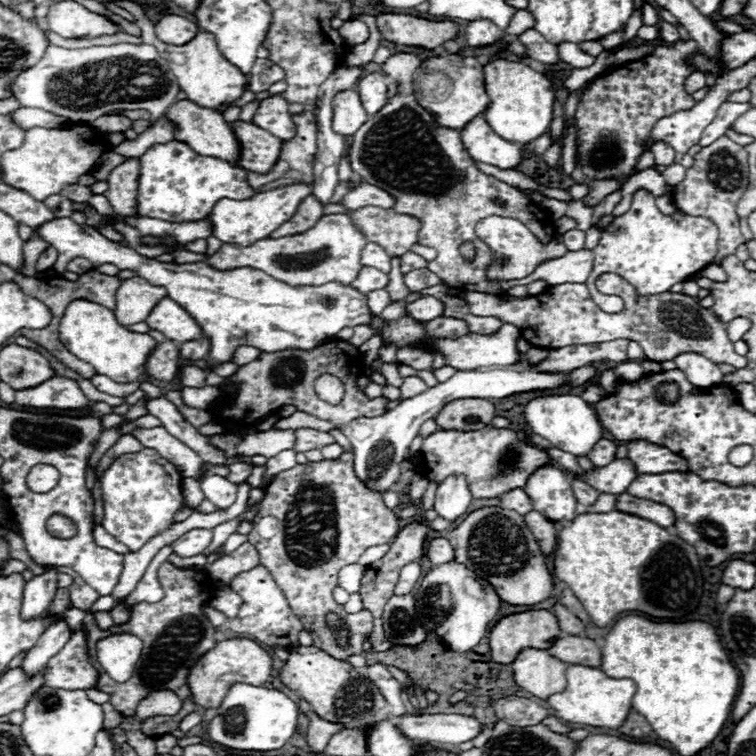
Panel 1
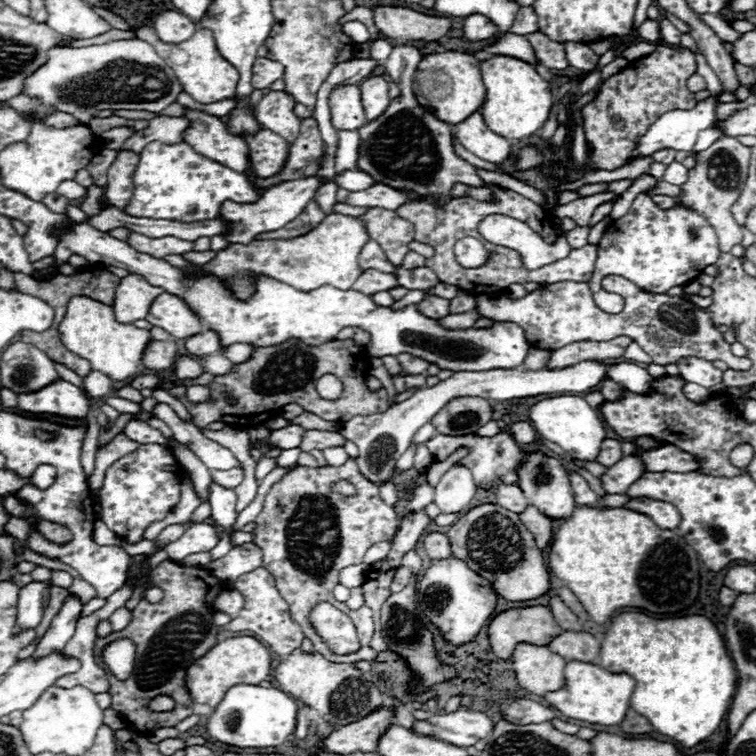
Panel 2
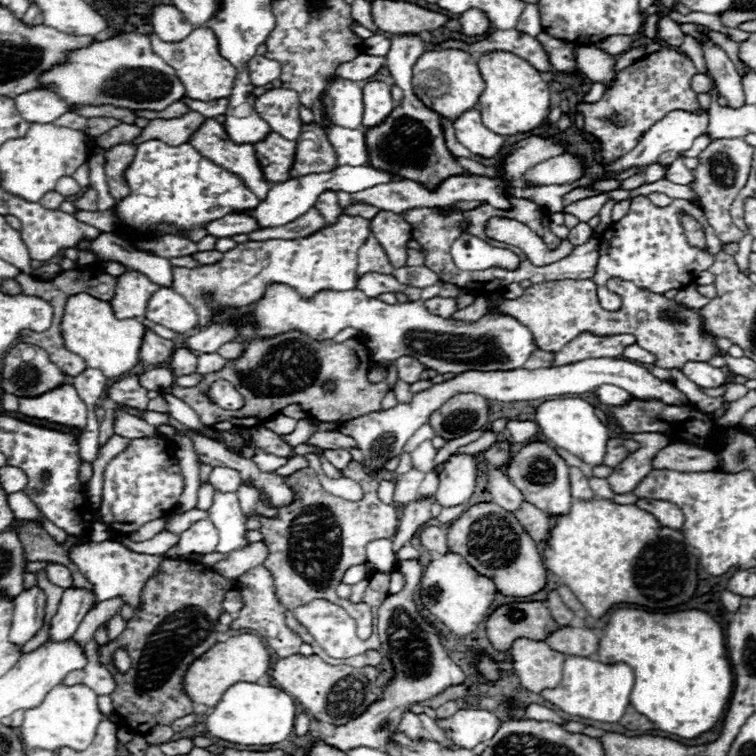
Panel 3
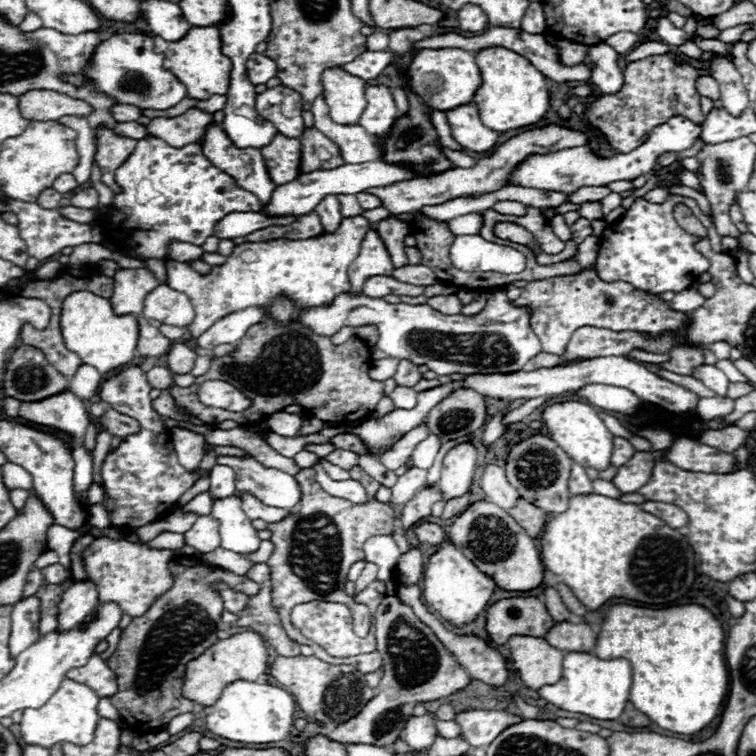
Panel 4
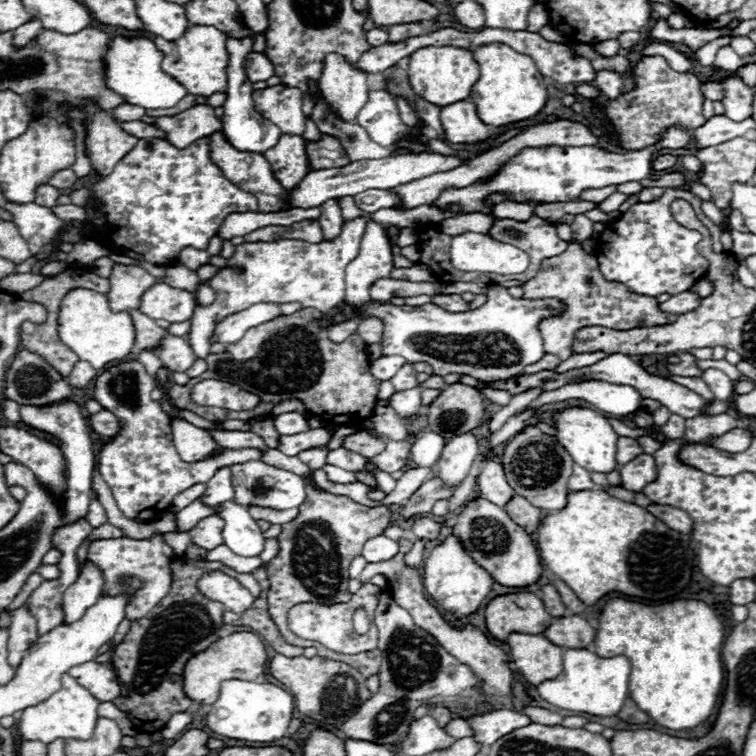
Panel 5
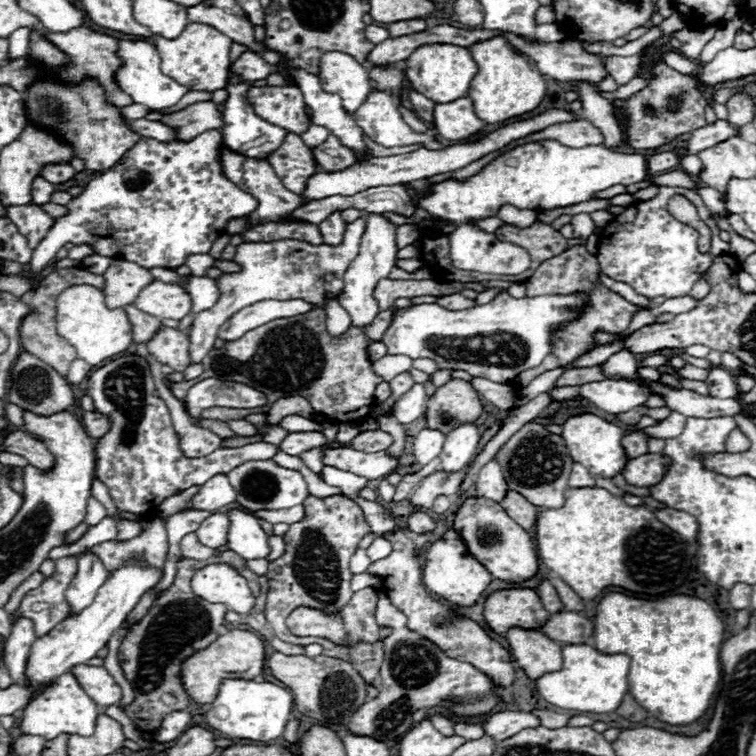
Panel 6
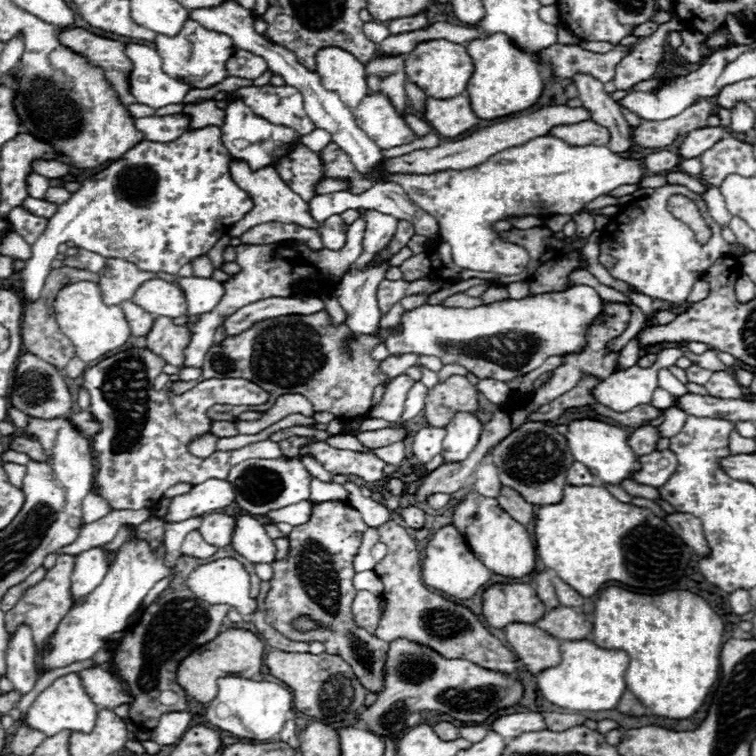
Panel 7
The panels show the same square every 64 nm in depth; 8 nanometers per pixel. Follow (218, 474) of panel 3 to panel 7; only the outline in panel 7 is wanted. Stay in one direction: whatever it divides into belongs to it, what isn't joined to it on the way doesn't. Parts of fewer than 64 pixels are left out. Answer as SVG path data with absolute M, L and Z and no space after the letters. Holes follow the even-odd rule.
M206 480L196 484L190 492L180 494L170 500L168 514L162 516L164 522L182 522L194 516L212 514L234 502L234 488L228 480Z

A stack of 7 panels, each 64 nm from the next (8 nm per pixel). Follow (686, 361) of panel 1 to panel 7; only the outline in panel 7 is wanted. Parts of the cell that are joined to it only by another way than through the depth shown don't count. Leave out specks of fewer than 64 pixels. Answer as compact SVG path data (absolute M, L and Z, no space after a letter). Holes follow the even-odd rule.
M714 372L712 378L706 384L706 390L710 396L716 398L730 398L730 400L742 400L748 396L746 388L742 388L736 378L728 372Z

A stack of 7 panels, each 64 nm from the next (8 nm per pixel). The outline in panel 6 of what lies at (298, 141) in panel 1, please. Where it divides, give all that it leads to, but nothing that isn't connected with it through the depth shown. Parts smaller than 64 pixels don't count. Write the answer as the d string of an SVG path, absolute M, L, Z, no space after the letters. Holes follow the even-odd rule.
M330 136L322 146L312 150L318 162L318 168L322 172L338 172L338 170L346 170L348 166L352 166L356 162L356 158L352 156L352 152L348 152L348 148L344 148L334 136Z

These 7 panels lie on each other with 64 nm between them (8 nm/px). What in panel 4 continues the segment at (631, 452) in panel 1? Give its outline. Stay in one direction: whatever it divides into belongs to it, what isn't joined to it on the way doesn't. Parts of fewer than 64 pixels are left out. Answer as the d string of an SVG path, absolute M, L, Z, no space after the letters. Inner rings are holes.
M676 438L668 450L668 460L672 464L706 474L730 474L736 472L736 458L734 454L726 454L712 446L704 446L698 440L690 438Z

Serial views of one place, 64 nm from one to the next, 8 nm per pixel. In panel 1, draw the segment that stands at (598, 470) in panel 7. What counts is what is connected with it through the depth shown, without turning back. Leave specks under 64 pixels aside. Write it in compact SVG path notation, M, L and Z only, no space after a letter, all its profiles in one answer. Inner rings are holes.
M572 394L534 398L524 408L524 418L534 434L546 438L552 446L570 452L574 456L588 456L588 452L592 452L592 448L596 446L596 442L602 438L604 432L594 408L580 396L572 396Z

